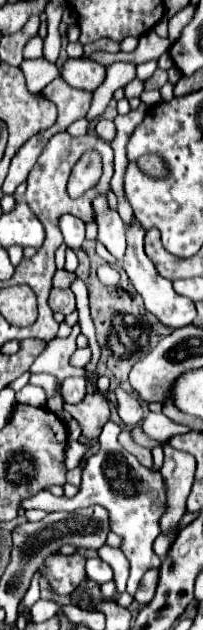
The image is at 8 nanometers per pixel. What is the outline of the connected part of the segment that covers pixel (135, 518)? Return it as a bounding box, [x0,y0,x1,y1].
[21,422,165,596]

